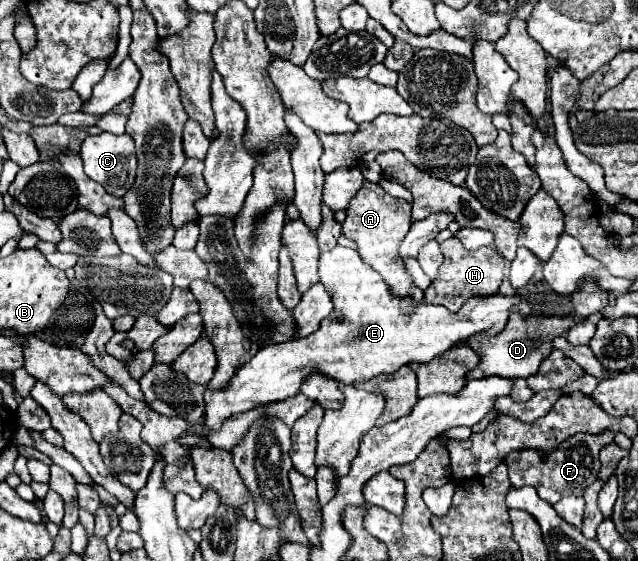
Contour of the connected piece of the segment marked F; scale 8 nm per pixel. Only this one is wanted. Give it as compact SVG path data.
M607 429L597 435L585 435L585 433L573 435L573 437L569 437L569 441L561 443L561 449L557 449L553 453L541 453L535 449L513 451L505 457L511 483L515 489L525 487L525 485L535 487L537 495L551 505L555 505L561 497L569 497L569 495L579 497L593 481L597 481L597 473L601 467L599 451L601 451L601 447L605 447L611 441L613 441L613 431Z

